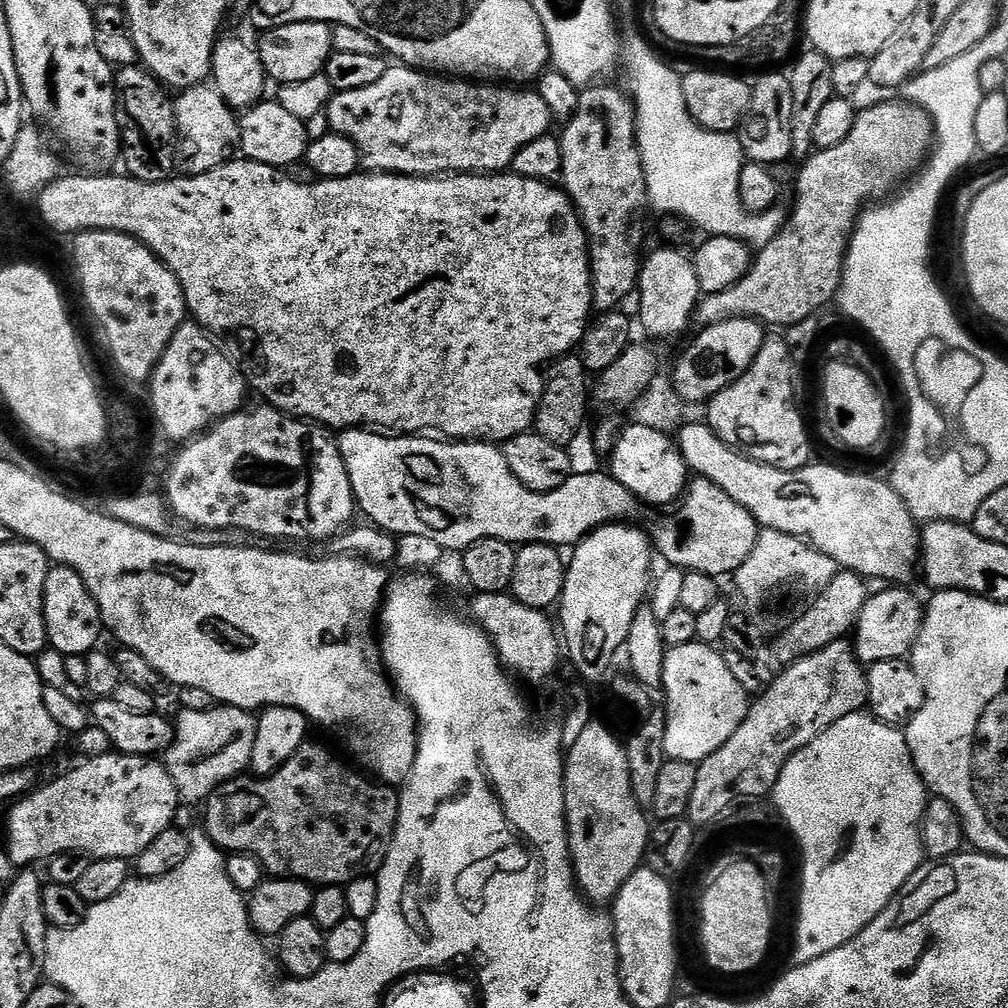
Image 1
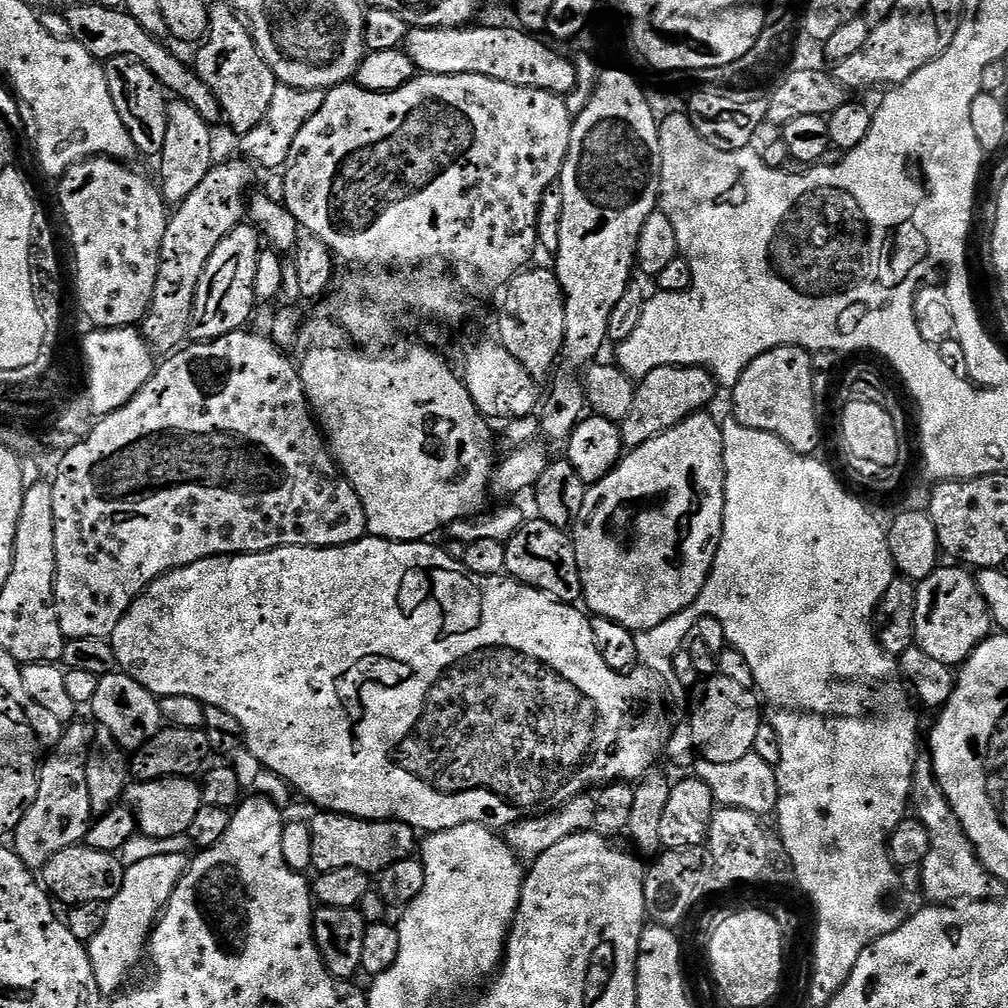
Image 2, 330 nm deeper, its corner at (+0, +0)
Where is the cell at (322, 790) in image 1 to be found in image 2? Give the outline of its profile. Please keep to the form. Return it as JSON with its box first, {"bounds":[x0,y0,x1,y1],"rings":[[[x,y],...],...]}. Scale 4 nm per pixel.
{"bounds":[310,812,418,874],"rings":[[[341,812],[315,813],[317,816],[310,820],[313,838],[312,868],[317,873],[330,870],[342,870],[342,866],[354,866],[354,870],[362,870],[369,874],[379,874],[386,870],[386,866],[394,866],[394,862],[413,859],[418,852],[418,833],[401,820],[363,820],[357,816],[347,816]]]}

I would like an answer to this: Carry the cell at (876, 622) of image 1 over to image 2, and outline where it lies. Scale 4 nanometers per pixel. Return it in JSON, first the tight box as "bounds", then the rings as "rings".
{"bounds":[914,566,994,666],"rings":[[[939,566],[925,580],[916,584],[916,601],[914,602],[914,634],[915,647],[926,650],[930,658],[949,666],[959,666],[968,659],[987,636],[993,635],[994,625],[992,611],[988,609],[986,598],[982,598],[982,590],[978,590],[976,577],[967,567]]]}

